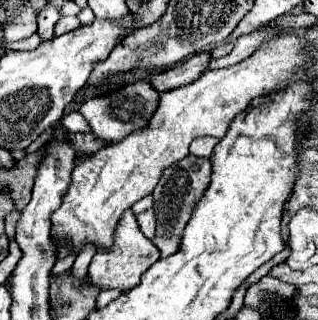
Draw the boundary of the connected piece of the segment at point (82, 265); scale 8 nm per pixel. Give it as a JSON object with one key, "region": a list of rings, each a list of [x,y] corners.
{"region":[[[86,245],[80,253],[78,253],[78,257],[76,257],[76,261],[74,261],[74,265],[72,265],[72,271],[70,271],[70,277],[74,279],[74,281],[82,281],[82,279],[86,279],[88,275],[88,265],[90,265],[90,259],[94,257],[94,247],[90,247],[90,245]]]}

